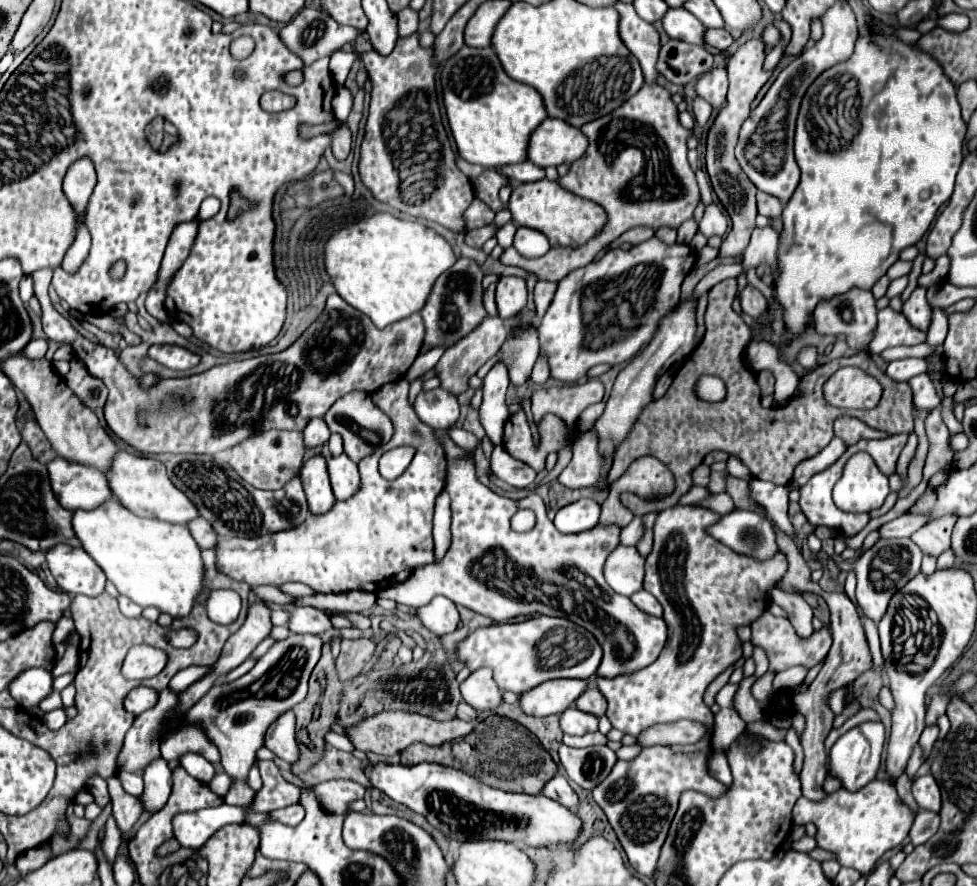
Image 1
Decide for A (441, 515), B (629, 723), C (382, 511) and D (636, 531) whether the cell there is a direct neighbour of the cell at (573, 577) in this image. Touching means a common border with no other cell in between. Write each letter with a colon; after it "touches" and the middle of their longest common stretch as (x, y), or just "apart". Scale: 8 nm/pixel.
A: touches (450, 524)
B: touches (646, 665)
C: touches (408, 577)
D: touches (619, 536)

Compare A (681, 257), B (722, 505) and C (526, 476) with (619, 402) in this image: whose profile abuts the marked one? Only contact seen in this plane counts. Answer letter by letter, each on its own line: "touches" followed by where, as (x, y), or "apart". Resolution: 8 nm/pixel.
A: touches (654, 331)
B: apart
C: apart

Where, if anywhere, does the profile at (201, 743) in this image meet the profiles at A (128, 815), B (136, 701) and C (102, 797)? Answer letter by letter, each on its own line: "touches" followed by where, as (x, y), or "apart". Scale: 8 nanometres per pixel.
A: apart
B: apart
C: apart

